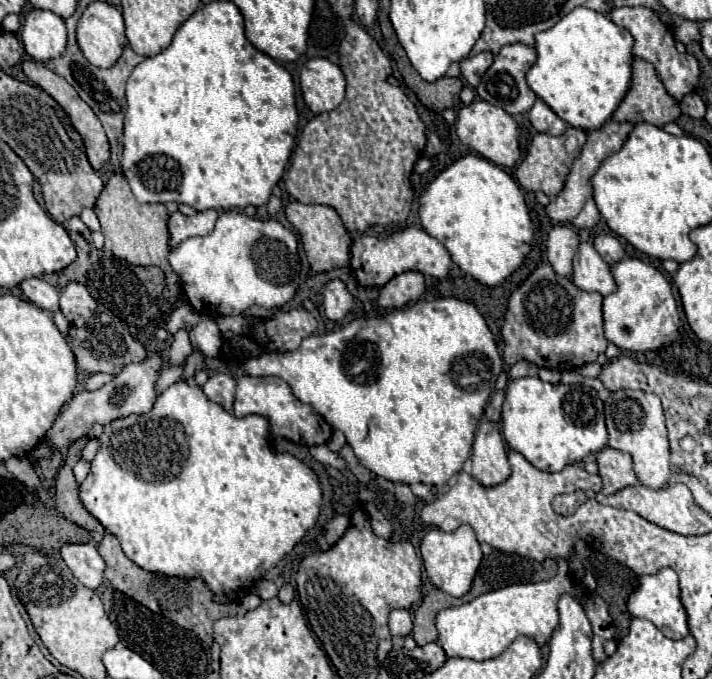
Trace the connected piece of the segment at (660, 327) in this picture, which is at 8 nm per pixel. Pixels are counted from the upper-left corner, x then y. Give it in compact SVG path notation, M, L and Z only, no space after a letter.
M624 258L614 268L618 290L604 298L604 334L622 350L646 352L656 350L664 342L670 342L678 336L680 316L678 306L672 294L672 286L666 276L654 266L638 260Z

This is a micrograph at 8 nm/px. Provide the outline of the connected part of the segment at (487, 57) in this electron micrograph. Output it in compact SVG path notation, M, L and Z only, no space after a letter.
M482 52L482 54L476 54L474 58L462 60L462 62L460 62L460 70L462 70L464 80L466 80L472 88L476 88L478 82L480 82L480 78L482 78L482 74L490 68L492 60L494 60L494 56L492 56L490 52Z

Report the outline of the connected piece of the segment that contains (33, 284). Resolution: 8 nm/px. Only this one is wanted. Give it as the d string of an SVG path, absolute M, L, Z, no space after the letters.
M42 278L24 280L20 286L22 286L22 292L26 294L26 298L30 302L34 302L38 308L48 310L48 312L58 312L60 310L60 306L58 306L58 300L60 300L58 288L50 286Z

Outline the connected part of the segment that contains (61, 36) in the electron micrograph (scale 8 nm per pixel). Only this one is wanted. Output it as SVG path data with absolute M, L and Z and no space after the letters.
M50 10L28 12L20 34L26 52L38 62L60 58L66 52L66 24Z

